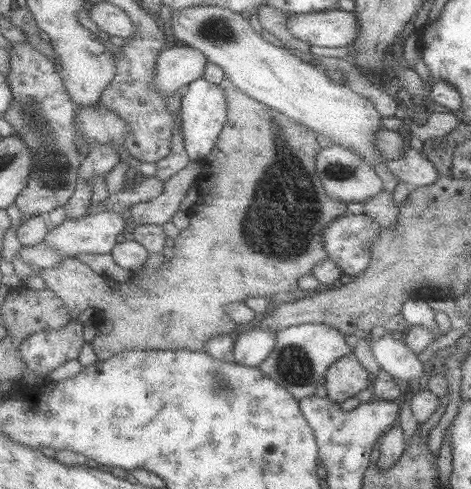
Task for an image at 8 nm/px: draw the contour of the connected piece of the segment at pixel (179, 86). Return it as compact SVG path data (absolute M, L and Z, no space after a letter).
M182 43L165 50L157 65L157 92L163 98L170 98L186 91L193 82L205 77L209 62L201 50Z

